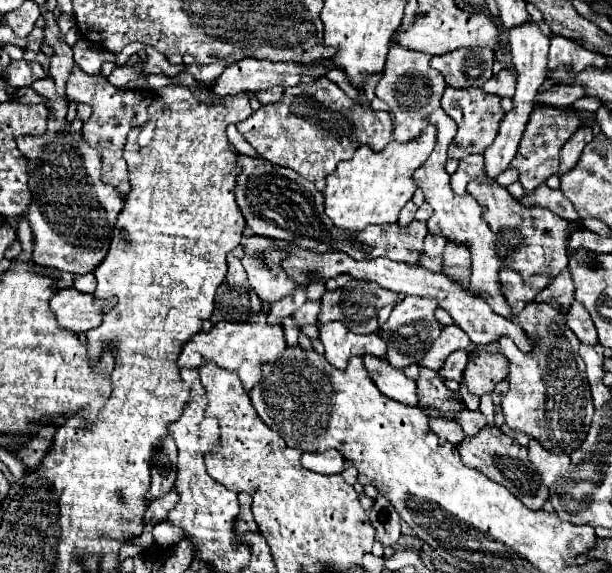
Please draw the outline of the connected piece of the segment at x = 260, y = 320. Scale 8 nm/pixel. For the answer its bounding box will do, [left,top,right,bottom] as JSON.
[177,302,287,390]

